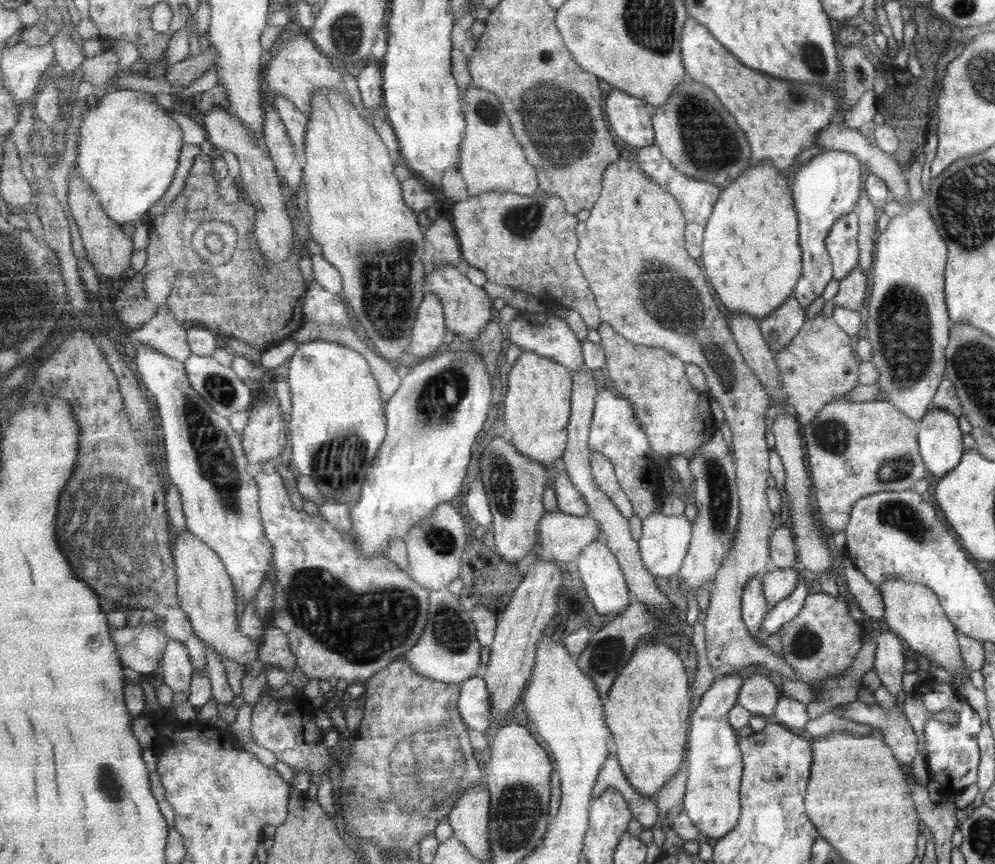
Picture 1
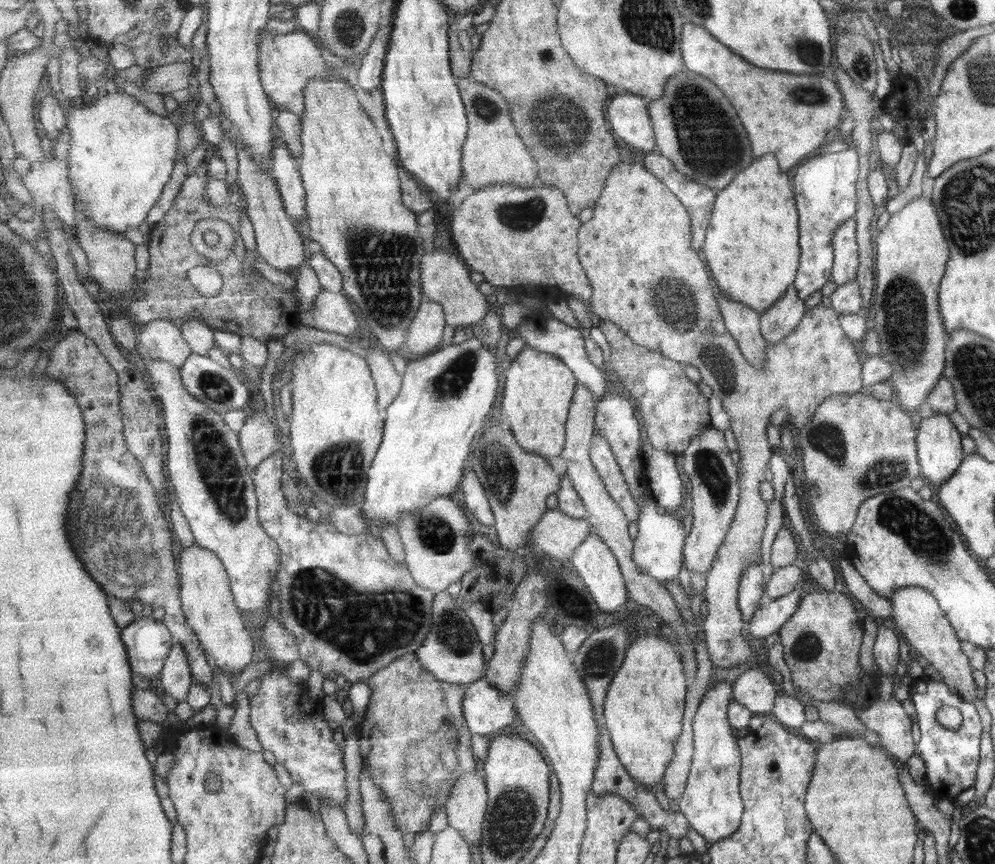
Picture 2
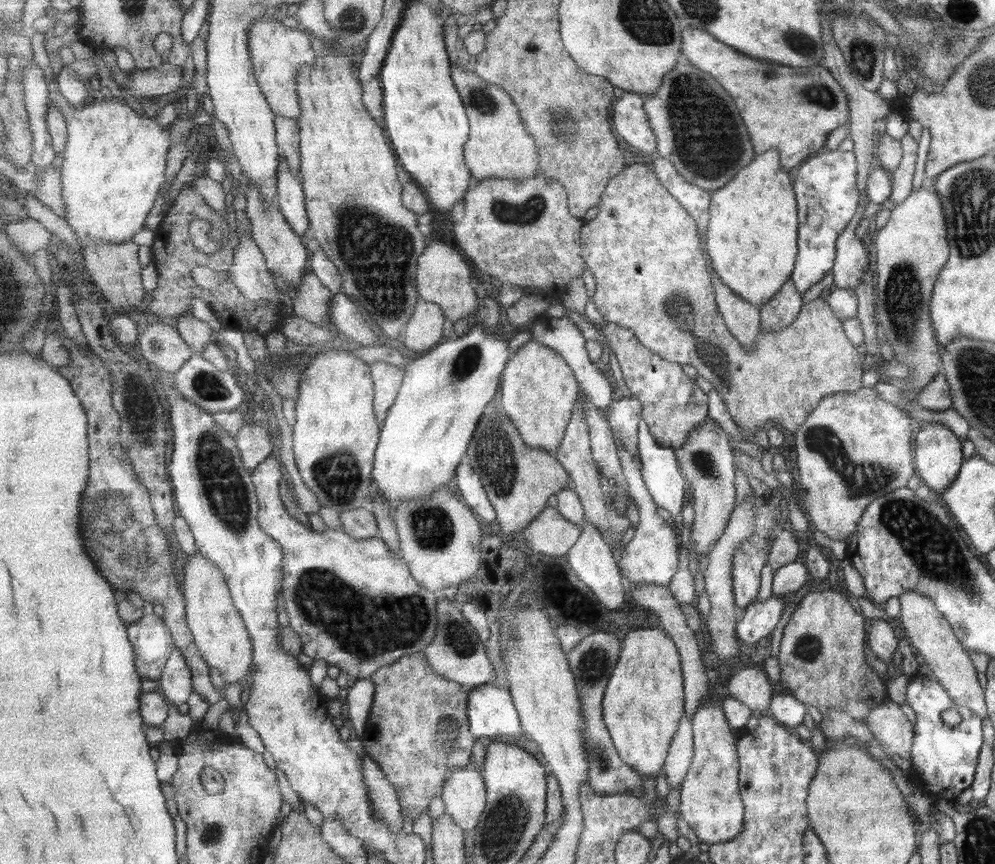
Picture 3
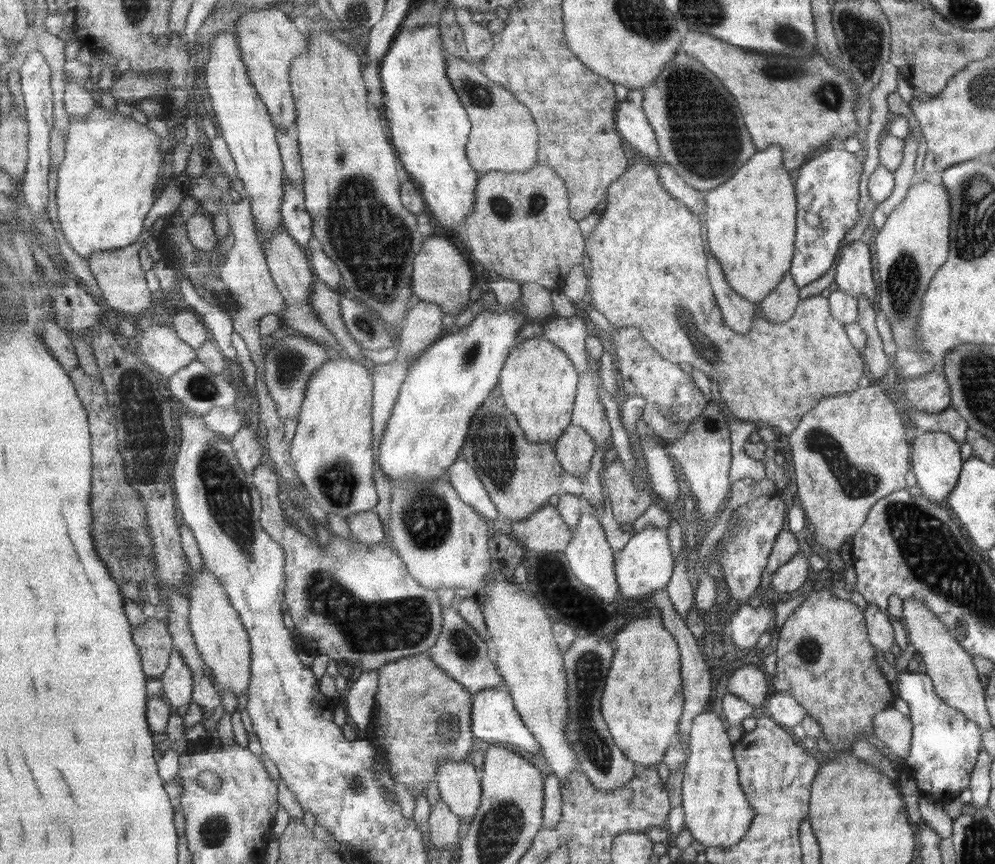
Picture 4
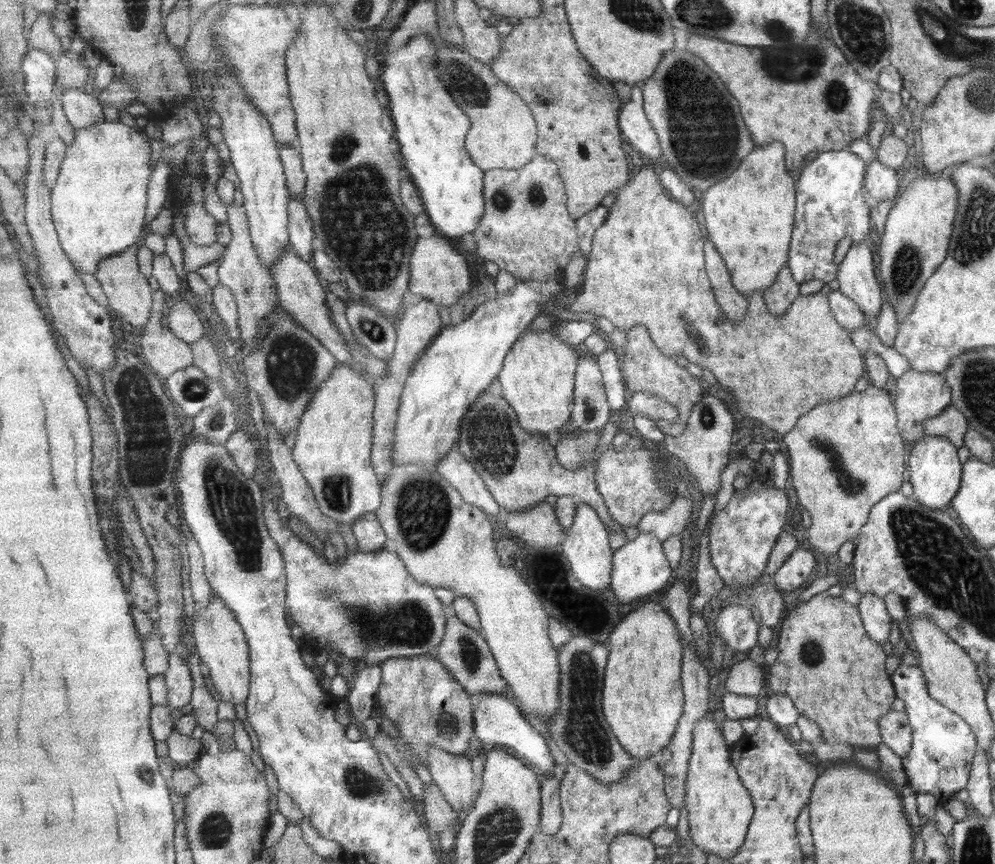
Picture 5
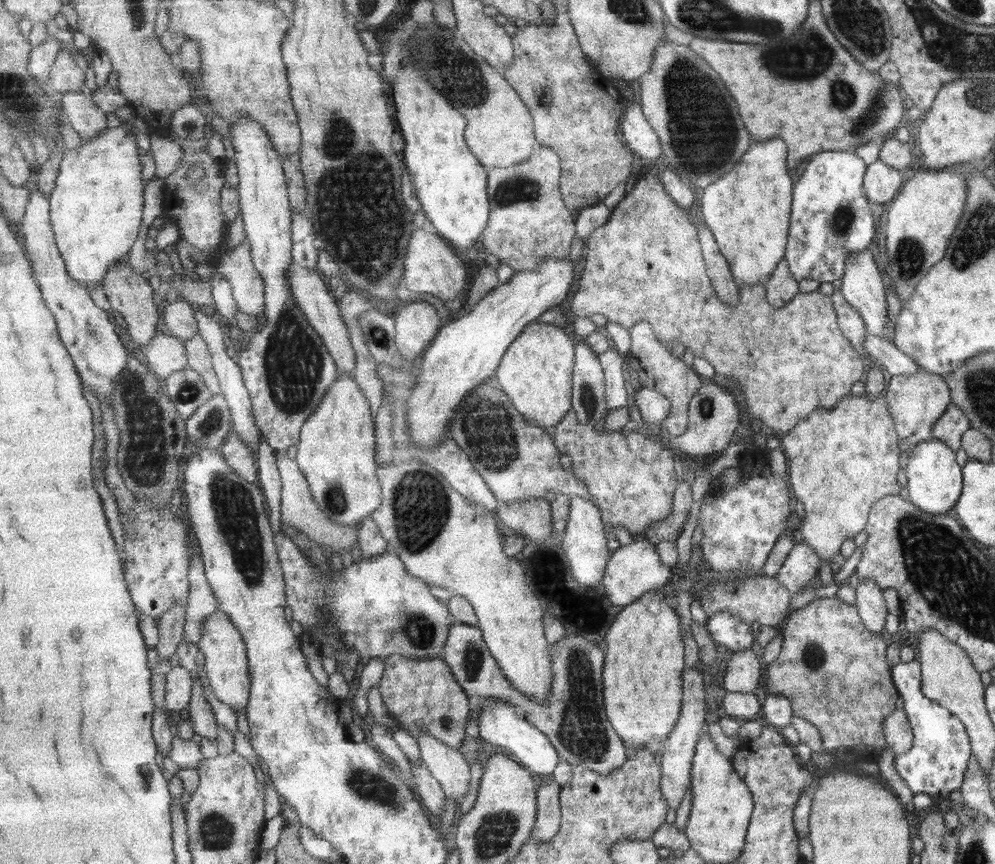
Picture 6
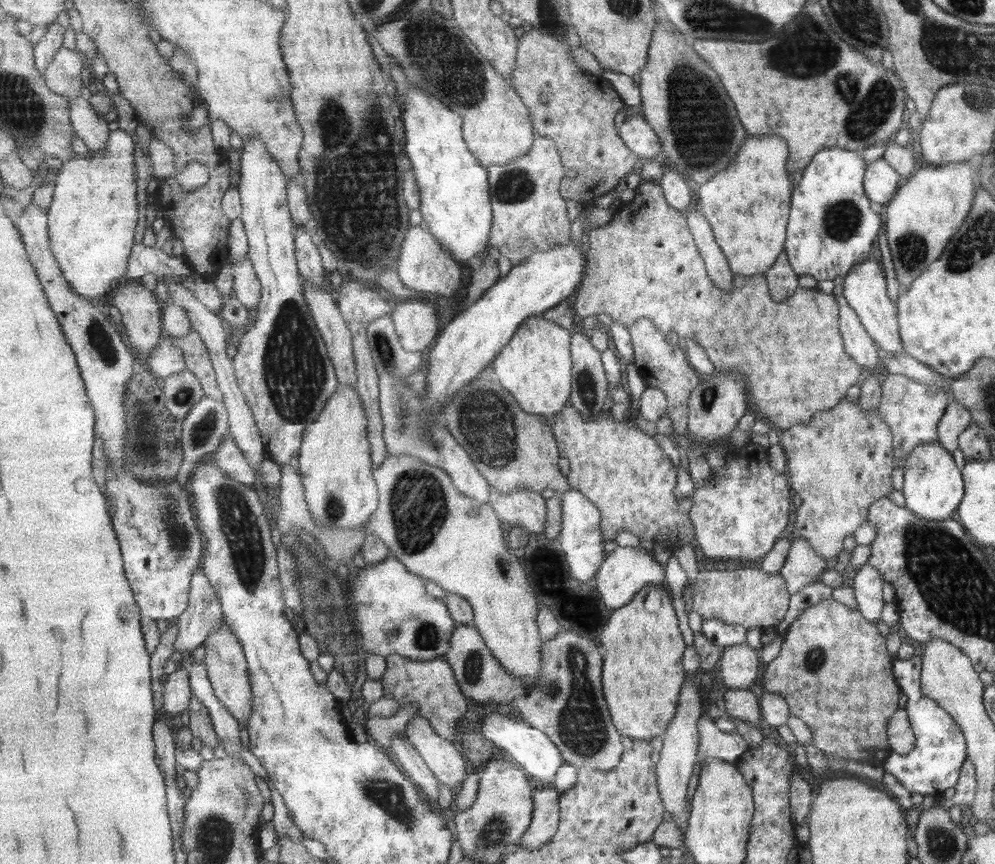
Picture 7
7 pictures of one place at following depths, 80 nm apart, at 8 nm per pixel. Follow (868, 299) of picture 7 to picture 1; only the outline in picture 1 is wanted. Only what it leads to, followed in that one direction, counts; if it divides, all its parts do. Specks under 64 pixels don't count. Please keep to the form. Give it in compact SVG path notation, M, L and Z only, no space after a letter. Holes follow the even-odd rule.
M851 212L837 218L825 238L825 249L832 266L833 280L840 281L858 262L857 214Z

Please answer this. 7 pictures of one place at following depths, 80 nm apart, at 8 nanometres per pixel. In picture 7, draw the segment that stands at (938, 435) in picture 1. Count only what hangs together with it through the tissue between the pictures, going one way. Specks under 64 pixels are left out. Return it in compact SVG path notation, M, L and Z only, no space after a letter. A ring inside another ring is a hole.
M937 442L921 443L915 446L904 460L903 489L901 489L904 507L926 521L949 519L964 491L960 470L954 464L951 453Z

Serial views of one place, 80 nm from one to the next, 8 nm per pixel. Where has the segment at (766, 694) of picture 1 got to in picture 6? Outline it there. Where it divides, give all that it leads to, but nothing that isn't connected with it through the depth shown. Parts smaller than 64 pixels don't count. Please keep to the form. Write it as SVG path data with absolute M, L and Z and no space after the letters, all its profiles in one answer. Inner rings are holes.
M750 649L730 653L722 677L726 692L753 693L761 678L761 668L755 654Z

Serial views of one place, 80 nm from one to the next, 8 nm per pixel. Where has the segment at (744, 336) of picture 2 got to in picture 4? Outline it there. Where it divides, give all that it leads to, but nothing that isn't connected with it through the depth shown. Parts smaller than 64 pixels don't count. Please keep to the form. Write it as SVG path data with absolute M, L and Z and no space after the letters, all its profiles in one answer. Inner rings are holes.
M710 254L708 260L708 277L712 283L712 291L716 297L717 306L721 308L721 315L728 327L737 334L745 334L750 330L753 319L754 304L748 299L741 298L728 285L720 263Z

